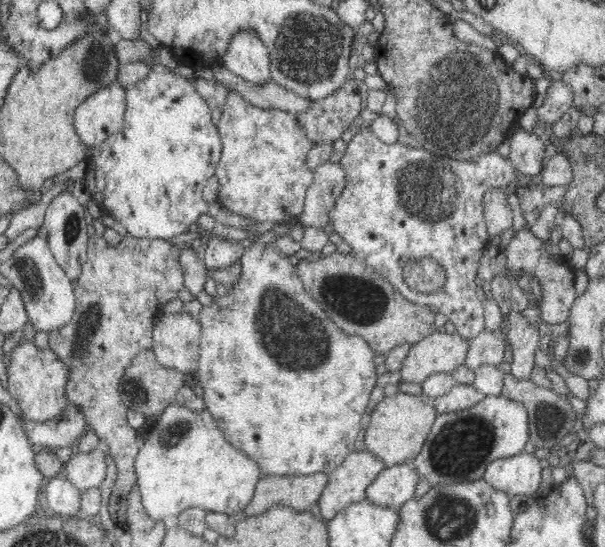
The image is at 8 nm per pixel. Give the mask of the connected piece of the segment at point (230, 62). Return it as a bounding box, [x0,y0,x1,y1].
[220,30,272,85]

